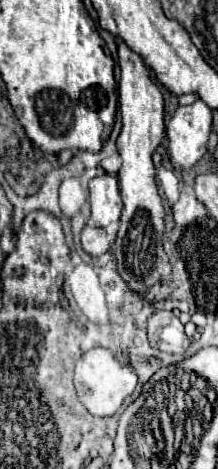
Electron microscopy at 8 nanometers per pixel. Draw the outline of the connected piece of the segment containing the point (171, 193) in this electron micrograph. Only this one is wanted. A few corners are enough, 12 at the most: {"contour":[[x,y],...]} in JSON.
{"contour":[[156,166],[157,177],[170,205],[179,199],[179,178]]}

